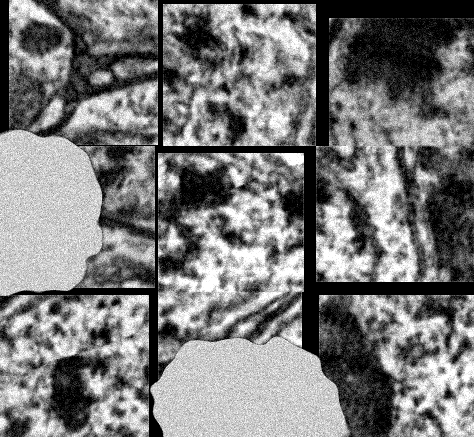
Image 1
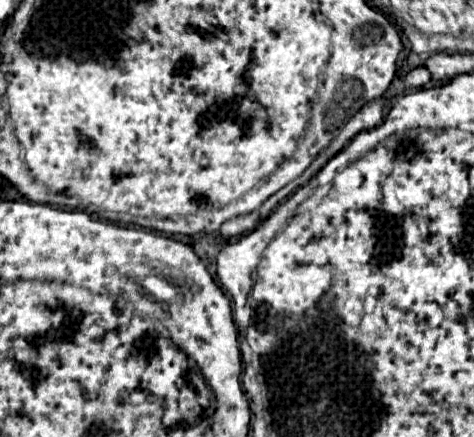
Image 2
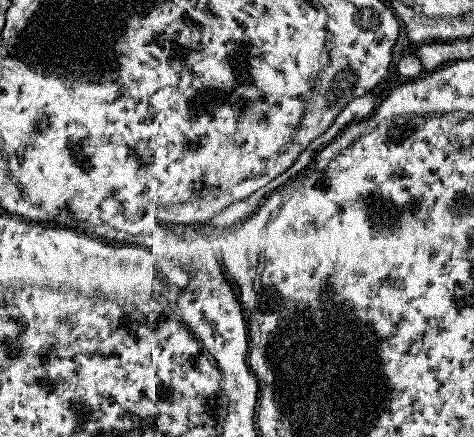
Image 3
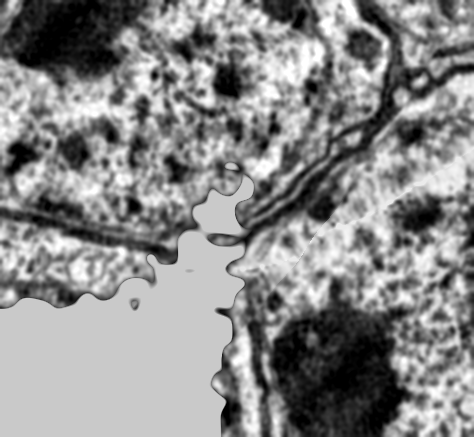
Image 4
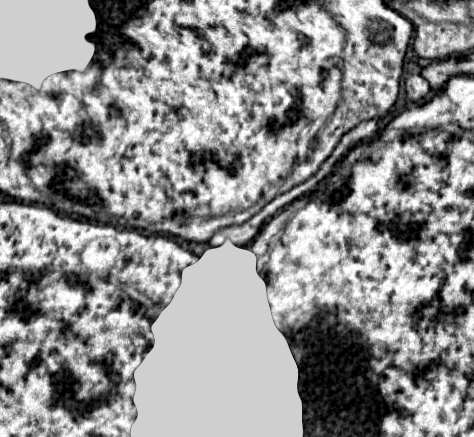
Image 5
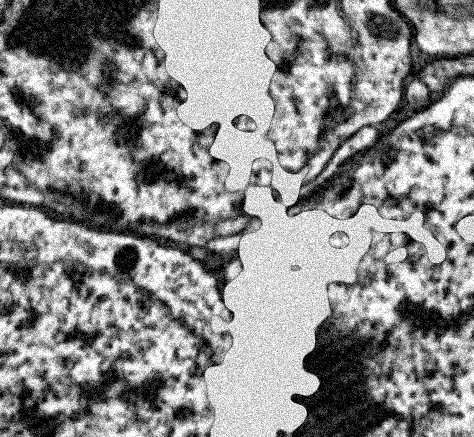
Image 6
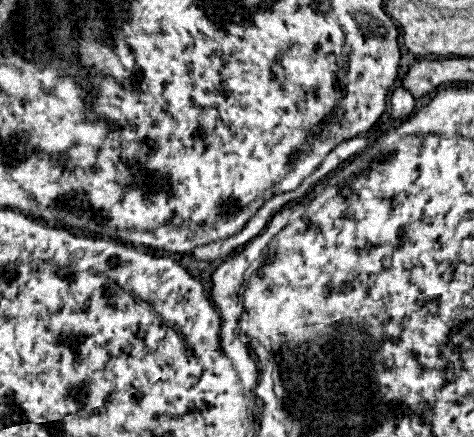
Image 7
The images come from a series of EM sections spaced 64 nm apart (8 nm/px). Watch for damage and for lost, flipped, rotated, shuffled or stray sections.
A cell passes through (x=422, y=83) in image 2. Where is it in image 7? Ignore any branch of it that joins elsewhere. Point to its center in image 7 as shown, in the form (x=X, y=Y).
(x=403, y=103)

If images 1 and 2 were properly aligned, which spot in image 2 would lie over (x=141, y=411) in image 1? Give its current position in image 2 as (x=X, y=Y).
(x=456, y=266)

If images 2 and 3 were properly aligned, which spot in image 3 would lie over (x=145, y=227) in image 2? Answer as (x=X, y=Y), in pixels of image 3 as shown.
(x=138, y=243)

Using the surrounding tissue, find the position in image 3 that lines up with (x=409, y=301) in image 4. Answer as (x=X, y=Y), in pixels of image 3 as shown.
(x=402, y=298)

